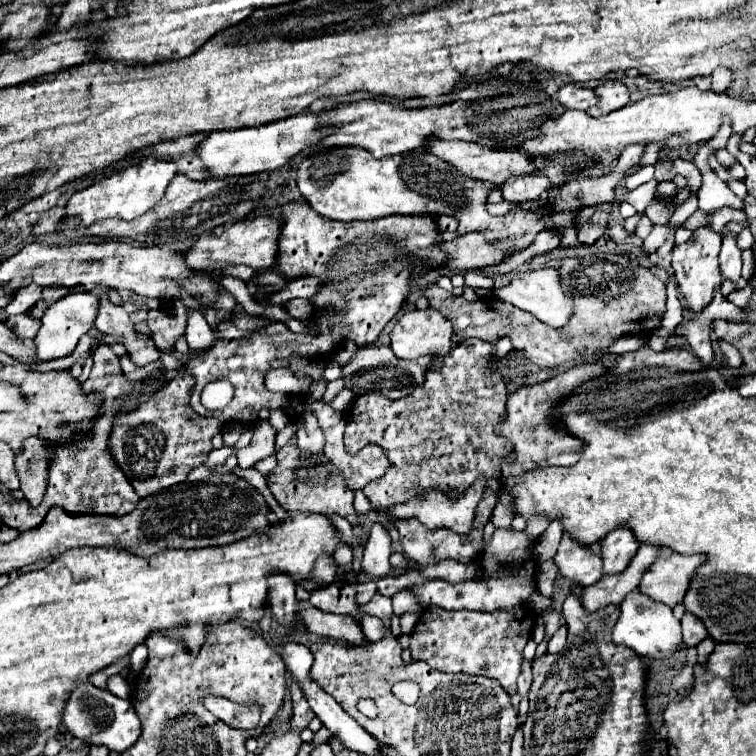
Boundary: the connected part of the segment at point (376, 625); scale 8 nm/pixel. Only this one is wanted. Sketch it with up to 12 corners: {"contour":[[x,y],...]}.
{"contour":[[363,616],[363,632],[371,642],[389,630],[375,616]]}

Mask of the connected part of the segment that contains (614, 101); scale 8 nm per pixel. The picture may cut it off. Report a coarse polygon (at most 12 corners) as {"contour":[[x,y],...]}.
{"contour":[[619,80],[595,88],[599,102],[587,112],[605,116],[629,104]]}

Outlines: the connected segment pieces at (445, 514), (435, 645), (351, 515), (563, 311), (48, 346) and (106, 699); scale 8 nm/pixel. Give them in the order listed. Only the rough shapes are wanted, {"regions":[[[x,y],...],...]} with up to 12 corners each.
{"regions":[[[485,478],[459,500],[433,490],[393,506],[387,518],[415,516],[431,530],[467,534]],[[427,606],[413,660],[515,694],[535,610]],[[283,446],[267,484],[287,512],[361,526],[353,492],[325,458]],[[555,268],[521,270],[495,296],[563,326],[573,304]],[[71,292],[51,304],[33,338],[37,358],[69,356],[93,326],[99,298]],[[91,682],[63,710],[71,736],[109,752],[141,732],[133,704]]]}

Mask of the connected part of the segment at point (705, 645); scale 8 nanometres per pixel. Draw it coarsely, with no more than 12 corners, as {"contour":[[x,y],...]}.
{"contour":[[713,638],[697,644],[697,660],[701,664],[713,652]]}

